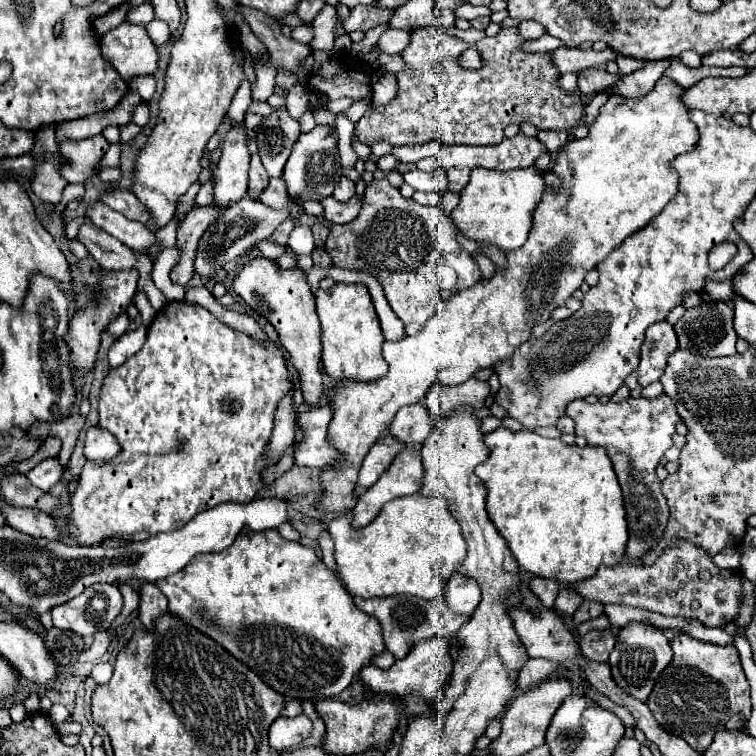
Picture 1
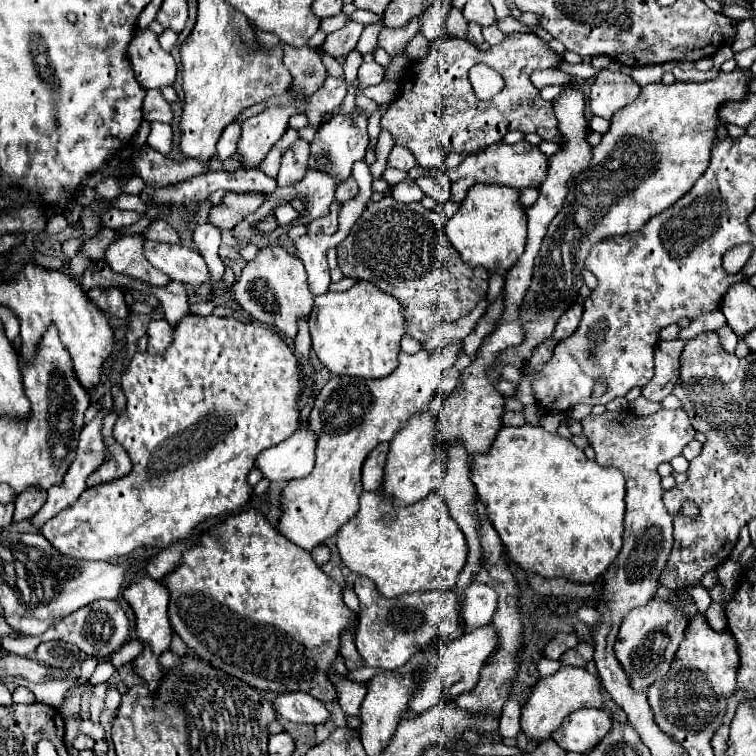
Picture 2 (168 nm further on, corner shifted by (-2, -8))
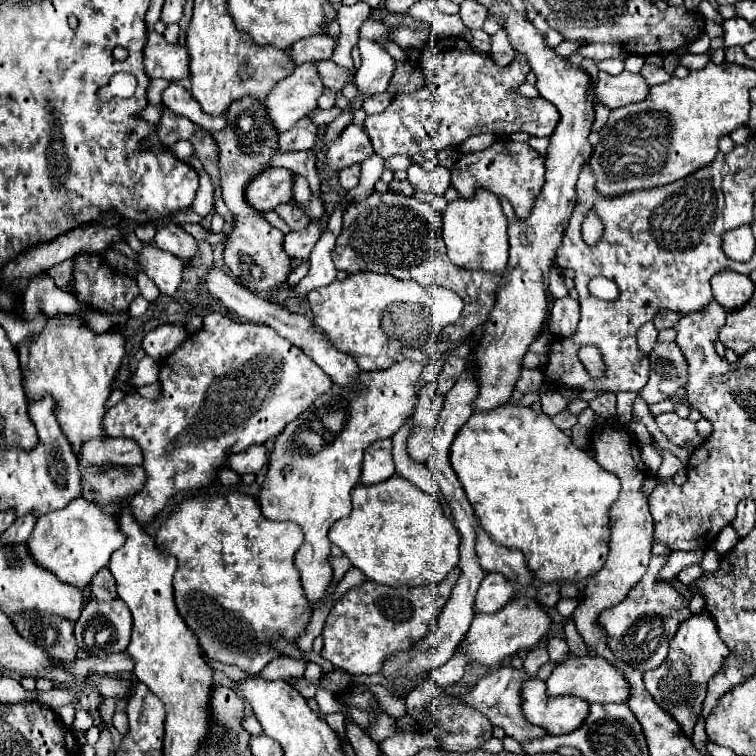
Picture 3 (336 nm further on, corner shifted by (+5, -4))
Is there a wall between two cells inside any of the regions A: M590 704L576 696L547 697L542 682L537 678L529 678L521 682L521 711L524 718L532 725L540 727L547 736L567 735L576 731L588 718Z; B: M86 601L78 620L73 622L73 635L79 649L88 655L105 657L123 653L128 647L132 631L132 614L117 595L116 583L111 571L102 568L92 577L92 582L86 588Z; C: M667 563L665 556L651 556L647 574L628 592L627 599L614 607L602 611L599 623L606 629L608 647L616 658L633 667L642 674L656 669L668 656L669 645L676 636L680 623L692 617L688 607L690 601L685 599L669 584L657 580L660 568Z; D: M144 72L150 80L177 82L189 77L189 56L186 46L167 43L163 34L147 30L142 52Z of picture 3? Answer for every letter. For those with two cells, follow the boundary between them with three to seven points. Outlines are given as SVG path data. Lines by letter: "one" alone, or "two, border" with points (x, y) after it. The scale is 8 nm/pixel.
A: one
B: two, border (117, 598), (112, 600), (90, 598), (86, 600)
C: one
D: one

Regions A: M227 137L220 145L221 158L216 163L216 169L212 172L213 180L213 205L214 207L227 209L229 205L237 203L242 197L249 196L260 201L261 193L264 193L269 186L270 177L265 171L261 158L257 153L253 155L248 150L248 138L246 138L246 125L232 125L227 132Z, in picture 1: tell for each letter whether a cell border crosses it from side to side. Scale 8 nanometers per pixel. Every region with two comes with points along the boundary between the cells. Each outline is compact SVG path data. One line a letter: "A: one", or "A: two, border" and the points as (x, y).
A: two, border (250, 155), (247, 175), (246, 195)

